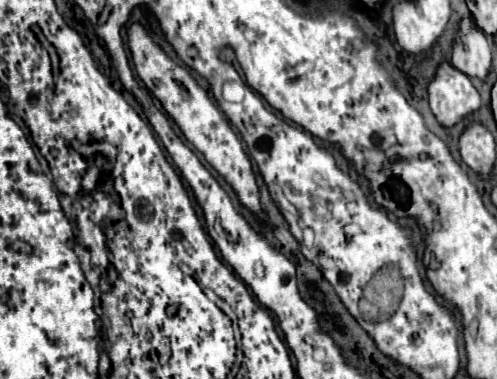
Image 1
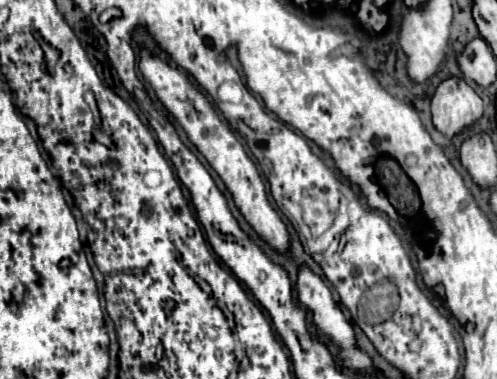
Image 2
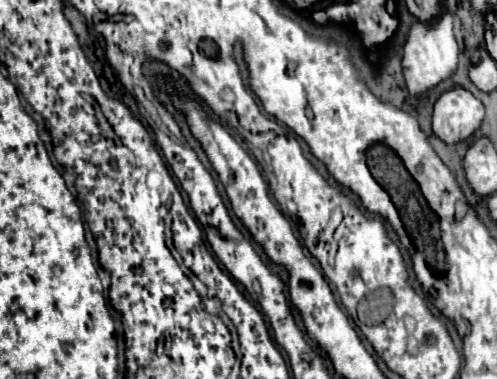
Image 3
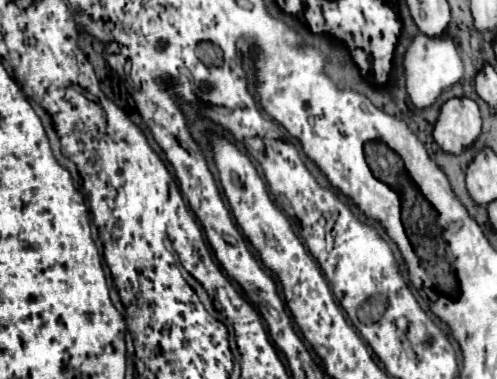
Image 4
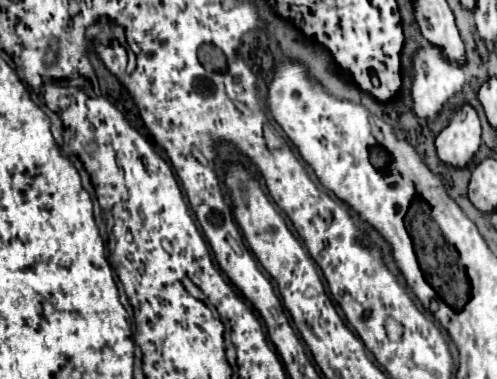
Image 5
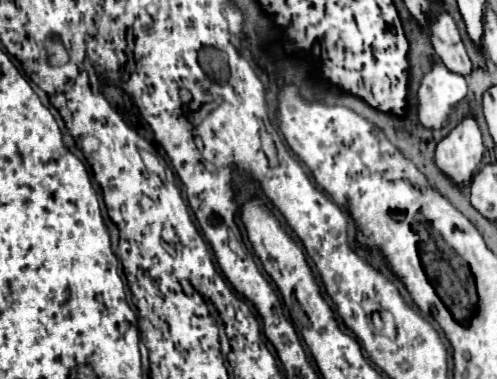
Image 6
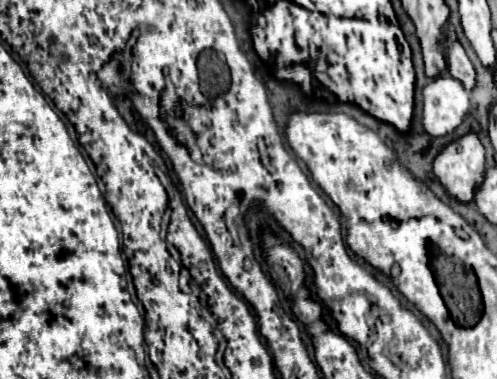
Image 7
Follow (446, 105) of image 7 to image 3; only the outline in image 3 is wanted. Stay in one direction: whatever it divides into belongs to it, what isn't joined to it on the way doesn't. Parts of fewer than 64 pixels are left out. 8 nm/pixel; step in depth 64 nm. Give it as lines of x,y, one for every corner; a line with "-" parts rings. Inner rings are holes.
444,12
444,20
440,20
440,24
426,26
426,24
414,22
410,28
408,40
404,44
404,58
402,58
408,92
420,98
428,94
430,90
434,90
440,82
452,78
458,70
458,56
460,56
460,50
452,34
452,14
450,12

